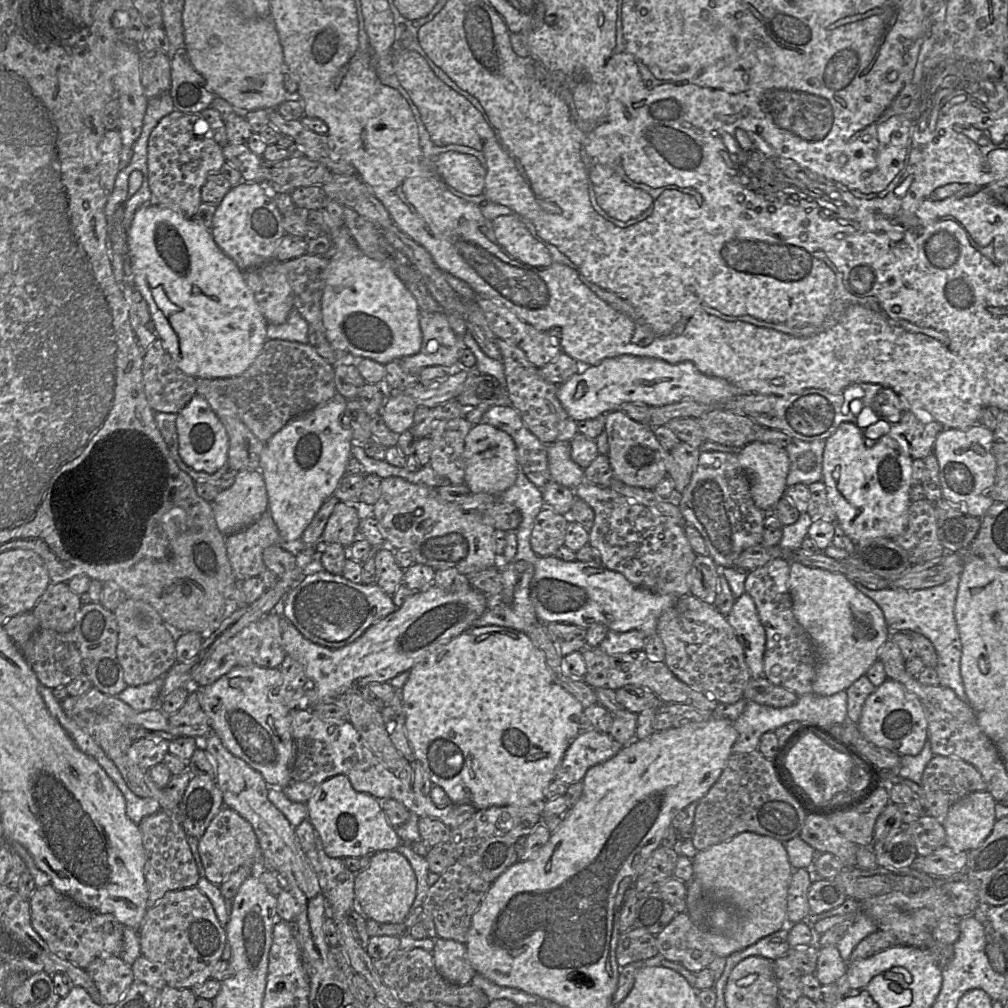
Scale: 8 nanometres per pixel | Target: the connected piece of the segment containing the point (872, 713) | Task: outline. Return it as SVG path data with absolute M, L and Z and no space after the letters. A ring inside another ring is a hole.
M890 679L867 697L857 726L869 742L900 756L919 754L928 739L928 723L919 698L901 683Z

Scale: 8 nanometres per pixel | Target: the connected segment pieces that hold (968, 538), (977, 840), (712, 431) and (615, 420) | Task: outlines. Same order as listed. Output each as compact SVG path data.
M941 498L935 503L937 534L946 552L965 549L980 530L981 518L962 513Z
M987 790L972 792L955 802L943 823L946 845L955 851L978 848L996 822L996 803Z
M713 408L698 418L706 441L740 449L755 440L761 428L750 417L720 408Z
M620 409L605 414L604 431L608 438L609 464L614 478L628 486L653 490L669 473L669 451L663 448L653 428L636 422Z

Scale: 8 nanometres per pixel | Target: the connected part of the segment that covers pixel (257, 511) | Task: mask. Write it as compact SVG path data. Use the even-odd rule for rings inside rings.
M236 472L233 485L220 491L211 504L218 528L224 536L249 527L268 509L268 496L261 472Z

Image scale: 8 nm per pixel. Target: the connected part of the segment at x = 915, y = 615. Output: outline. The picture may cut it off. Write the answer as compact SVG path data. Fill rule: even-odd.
M961 574L954 575L941 585L921 590L895 589L893 587L871 590L858 582L852 583L881 608L891 632L912 631L922 634L931 641L937 654L936 671L939 685L952 689L959 699L967 702L960 672L962 644L954 614L960 576Z

